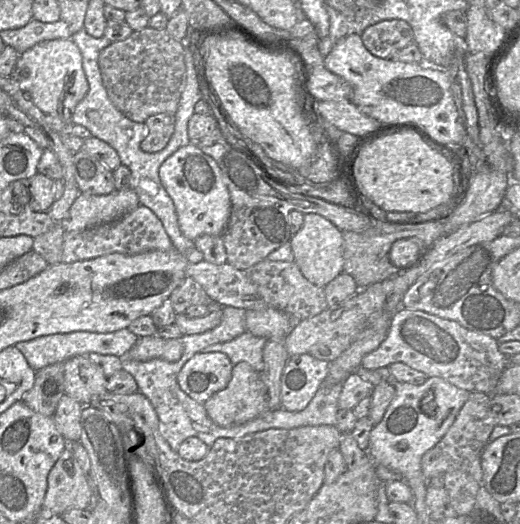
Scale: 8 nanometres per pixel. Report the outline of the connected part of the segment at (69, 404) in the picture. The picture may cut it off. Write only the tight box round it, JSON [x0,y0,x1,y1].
[54,394,84,442]

